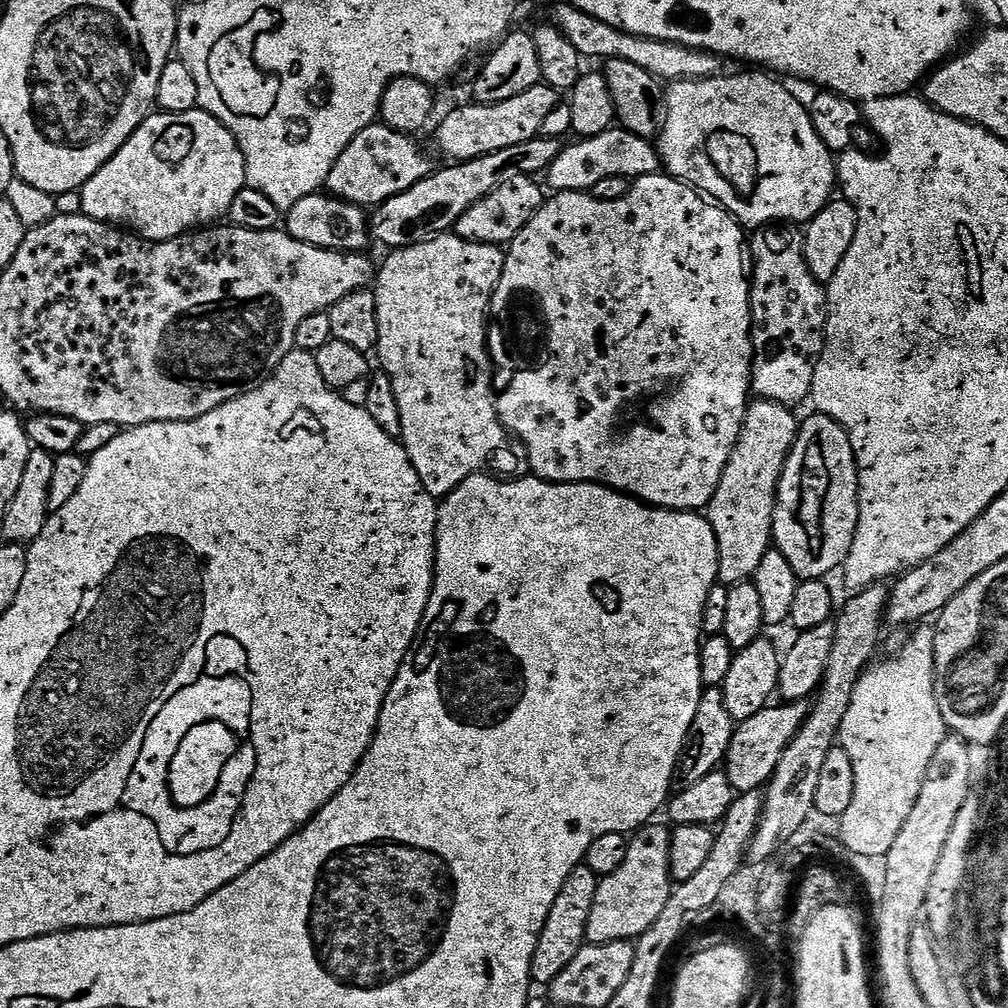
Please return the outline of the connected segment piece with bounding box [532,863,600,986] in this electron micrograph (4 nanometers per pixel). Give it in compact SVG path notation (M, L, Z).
M587 863L578 865L570 874L570 878L566 878L566 886L562 886L558 898L554 898L554 906L550 906L550 914L546 918L532 959L532 978L537 985L551 985L552 980L558 978L558 974L562 974L562 970L566 970L570 962L574 962L574 954L578 954L578 950L584 947L586 926L599 885L600 880L594 870L588 868Z

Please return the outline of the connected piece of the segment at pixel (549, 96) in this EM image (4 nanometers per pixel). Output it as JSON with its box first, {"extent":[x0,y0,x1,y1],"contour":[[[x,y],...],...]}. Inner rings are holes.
{"extent":[435,82,561,162],"contour":[[[543,82],[522,94],[514,94],[514,98],[506,98],[506,102],[469,102],[454,109],[440,125],[435,125],[436,144],[444,155],[449,156],[449,161],[459,162],[506,150],[506,146],[518,146],[518,142],[530,142],[541,135],[542,122],[546,122],[550,110],[554,110],[554,106],[561,102],[561,93]]]}

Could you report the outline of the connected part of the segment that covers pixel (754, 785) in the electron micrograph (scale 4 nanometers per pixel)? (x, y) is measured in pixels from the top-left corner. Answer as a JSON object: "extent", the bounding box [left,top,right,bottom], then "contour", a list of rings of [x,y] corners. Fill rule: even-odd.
{"extent":[722,700,809,793],"contour":[[[808,700],[776,702],[758,710],[758,714],[752,715],[751,718],[737,723],[736,733],[730,742],[730,750],[722,765],[722,771],[730,778],[737,793],[760,792],[767,785],[772,774],[778,770],[778,762],[782,762],[782,754],[804,725],[804,719],[808,717],[809,711]]]}

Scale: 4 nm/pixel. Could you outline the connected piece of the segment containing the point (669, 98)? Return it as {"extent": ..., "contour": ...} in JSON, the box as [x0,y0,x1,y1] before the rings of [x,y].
{"extent":[658,70,838,230],"contour":[[[764,70],[744,71],[748,72],[742,73],[741,76],[721,74],[705,80],[674,80],[667,85],[664,93],[668,107],[666,122],[658,137],[658,151],[663,171],[676,180],[683,180],[685,184],[692,185],[697,192],[711,198],[720,207],[725,208],[731,216],[735,216],[741,225],[747,226],[749,229],[756,230],[761,226],[775,225],[777,222],[787,222],[792,226],[807,225],[808,221],[814,219],[828,205],[829,200],[833,199],[834,193],[837,191],[838,181],[834,153],[824,145],[822,138],[818,138],[818,134],[808,117],[807,107],[803,103],[800,105],[799,98],[786,85],[779,84],[779,82],[784,82]]]}

